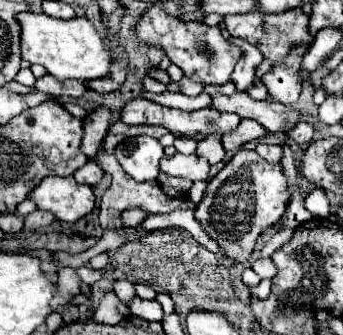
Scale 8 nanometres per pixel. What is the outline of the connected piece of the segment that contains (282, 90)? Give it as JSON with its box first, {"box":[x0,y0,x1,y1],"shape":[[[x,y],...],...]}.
{"box":[263,42,313,104],"shape":[[[313,42],[309,44],[297,44],[295,48],[289,50],[289,54],[277,62],[265,76],[263,82],[269,90],[269,98],[273,98],[275,102],[281,104],[295,104],[301,92],[301,60],[305,56],[305,52],[311,48]]]}

